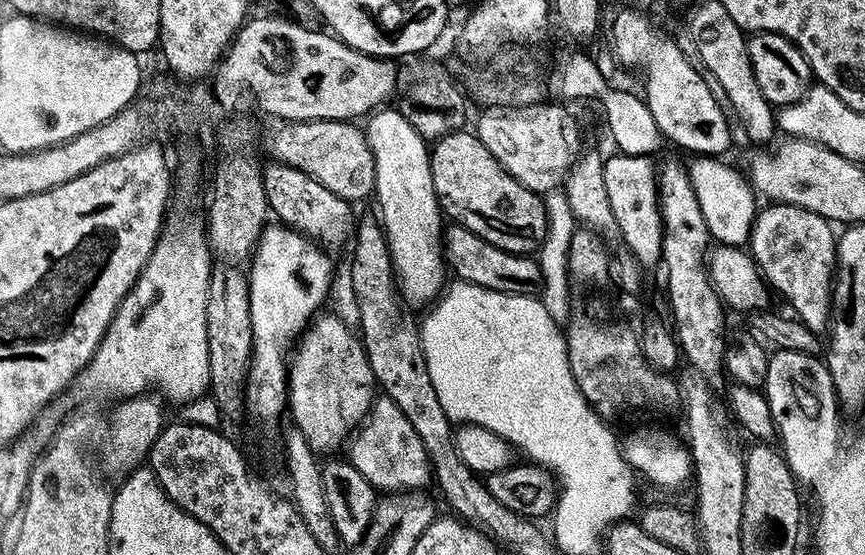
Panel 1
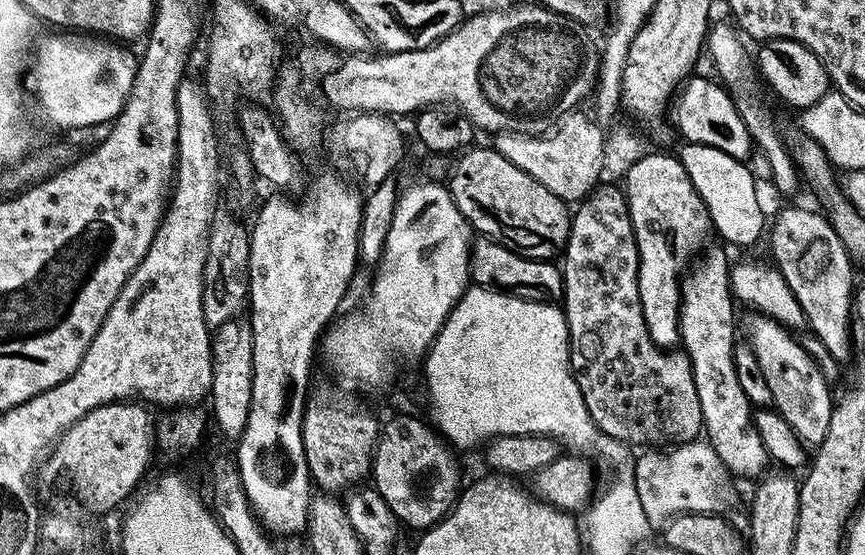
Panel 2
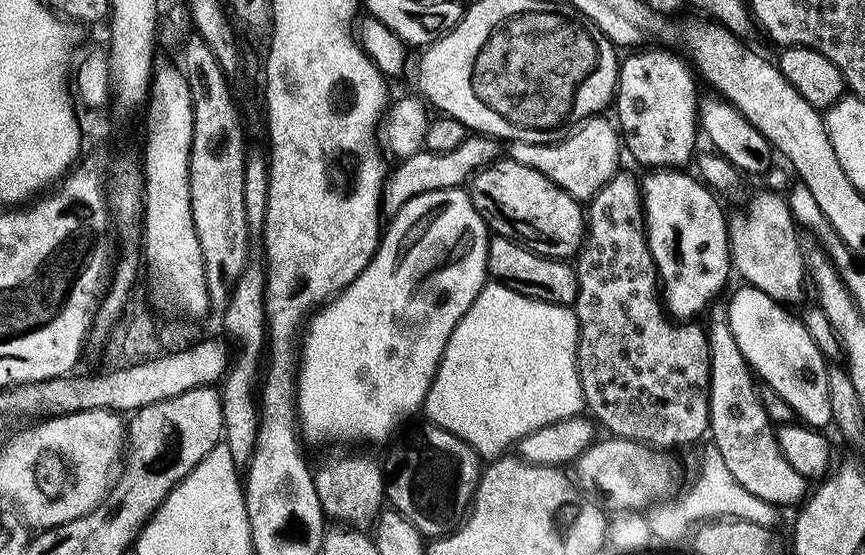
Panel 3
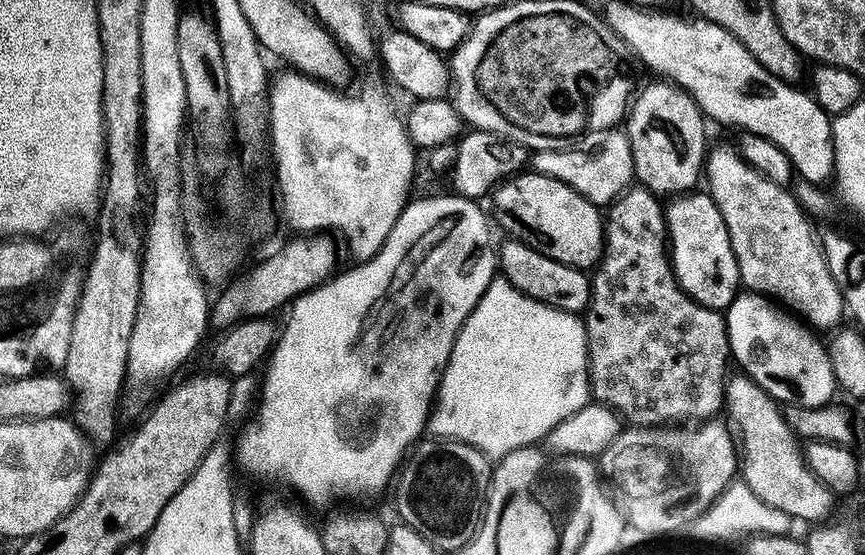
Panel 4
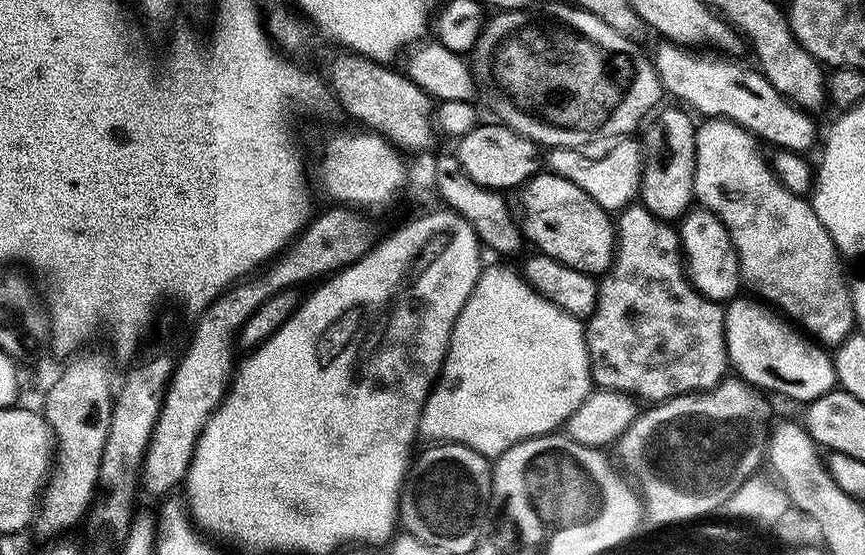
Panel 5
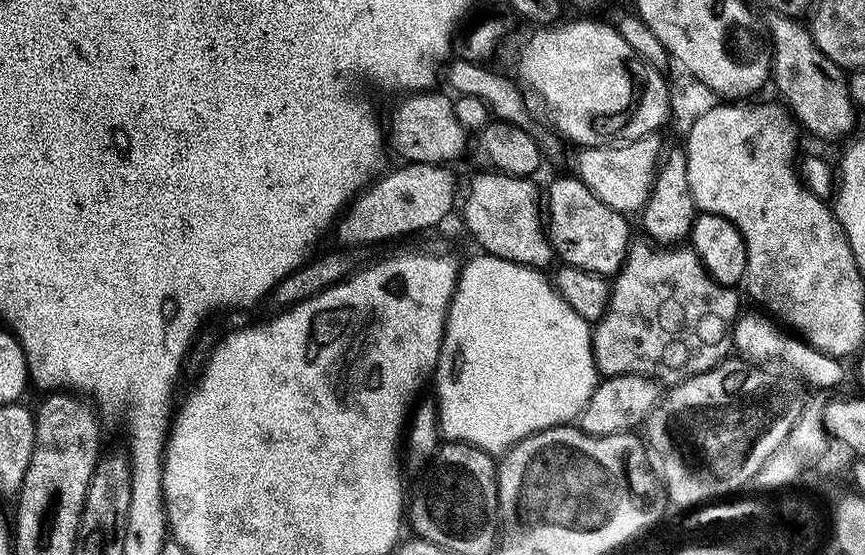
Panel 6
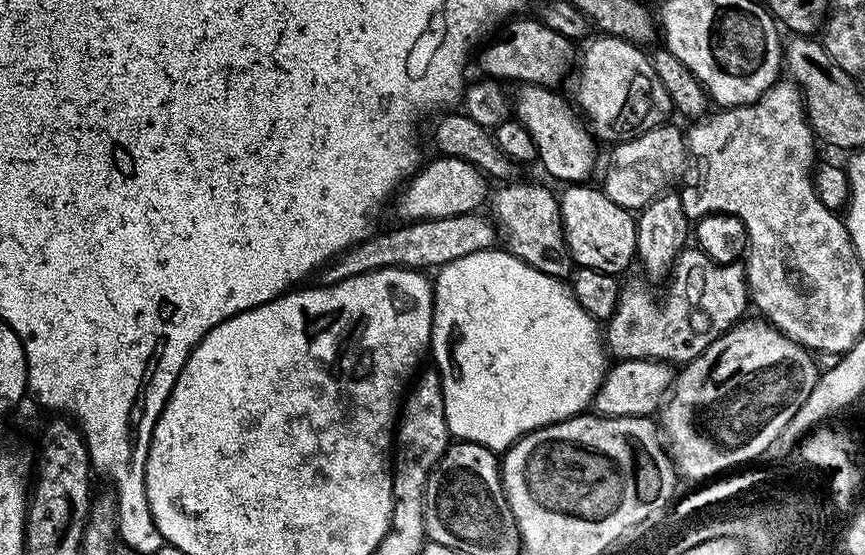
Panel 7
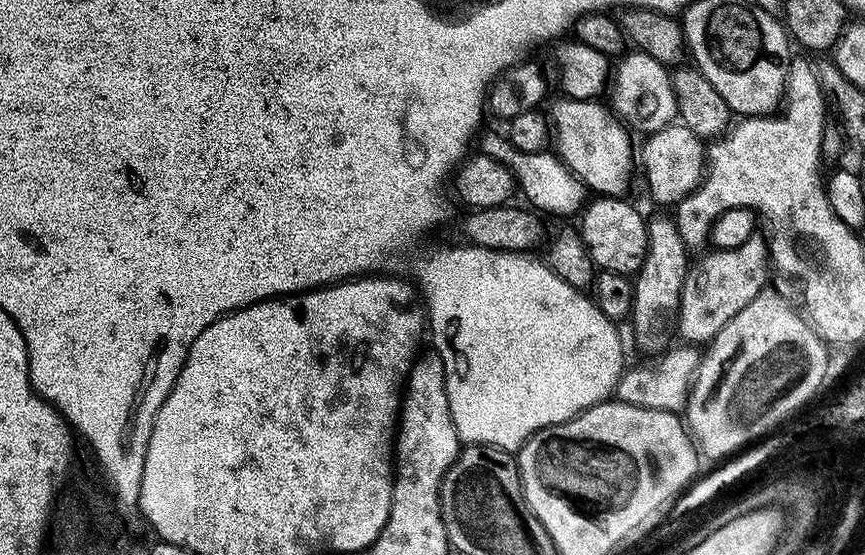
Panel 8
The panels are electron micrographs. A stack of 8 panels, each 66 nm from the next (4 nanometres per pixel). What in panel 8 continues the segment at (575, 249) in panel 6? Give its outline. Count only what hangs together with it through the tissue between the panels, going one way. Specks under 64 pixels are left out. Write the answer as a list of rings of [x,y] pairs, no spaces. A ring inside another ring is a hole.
[[[597,195],[592,199],[585,203],[578,216],[579,236],[583,240],[589,258],[599,271],[622,274],[629,278],[635,277],[646,258],[648,249],[646,216],[643,216],[628,198]]]

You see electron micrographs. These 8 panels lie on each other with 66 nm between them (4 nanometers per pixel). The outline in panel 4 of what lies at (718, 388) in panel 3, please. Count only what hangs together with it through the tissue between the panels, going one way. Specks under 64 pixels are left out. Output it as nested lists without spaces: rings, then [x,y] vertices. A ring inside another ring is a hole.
[[[735,375],[727,377],[722,408],[725,413],[728,411],[727,423],[736,424],[735,435],[738,437],[738,448],[742,453],[744,485],[762,502],[785,511],[797,521],[823,521],[827,517],[824,515],[832,508],[834,493],[808,468],[801,445],[796,445],[798,437],[785,422],[777,401],[748,376]]]

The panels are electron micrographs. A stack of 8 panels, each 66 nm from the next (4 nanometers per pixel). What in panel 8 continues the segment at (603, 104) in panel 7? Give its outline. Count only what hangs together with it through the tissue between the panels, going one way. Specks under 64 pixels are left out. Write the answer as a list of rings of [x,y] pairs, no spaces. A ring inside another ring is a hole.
[[[639,50],[630,52],[620,60],[625,59],[620,65],[615,65],[614,79],[610,84],[610,94],[612,92],[610,108],[633,133],[651,134],[662,130],[677,119],[672,77],[665,65],[650,58],[645,52]]]

